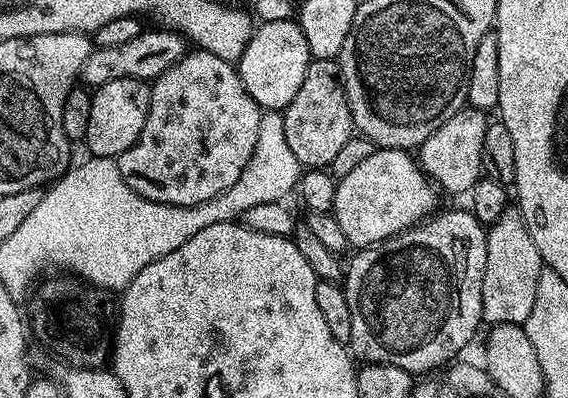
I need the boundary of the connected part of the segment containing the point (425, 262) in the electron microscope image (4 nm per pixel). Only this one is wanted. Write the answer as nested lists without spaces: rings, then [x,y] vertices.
[[[470,209],[441,210],[376,246],[360,249],[356,253],[359,255],[346,263],[345,289],[349,316],[353,316],[349,350],[360,363],[397,364],[397,368],[405,368],[412,376],[420,376],[426,370],[446,367],[459,356],[454,354],[461,353],[470,344],[471,337],[481,327],[486,229]]]

